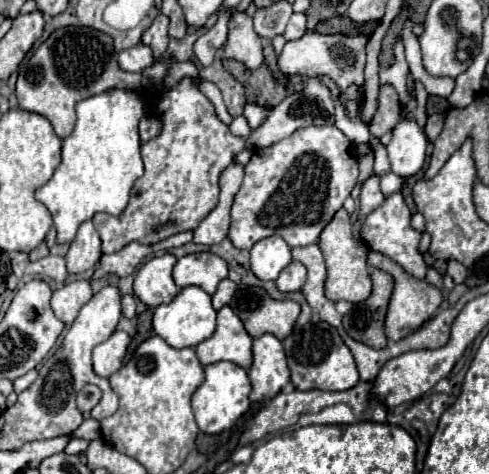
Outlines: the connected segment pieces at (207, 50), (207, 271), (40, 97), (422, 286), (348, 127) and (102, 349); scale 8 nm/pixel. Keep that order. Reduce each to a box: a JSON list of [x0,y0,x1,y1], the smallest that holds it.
[[194,10,232,68],[174,252,228,294],[16,26,234,138],[368,250,442,340],[336,102,370,144],[92,332,130,378]]

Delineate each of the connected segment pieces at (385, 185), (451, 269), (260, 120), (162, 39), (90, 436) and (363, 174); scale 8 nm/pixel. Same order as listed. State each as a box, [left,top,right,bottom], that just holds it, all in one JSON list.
[[380,174,406,196],[448,262,466,284],[244,102,270,128],[142,14,170,60],[72,418,100,440],[358,154,374,184]]

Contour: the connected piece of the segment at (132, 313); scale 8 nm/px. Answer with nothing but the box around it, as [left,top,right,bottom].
[121,295,136,319]

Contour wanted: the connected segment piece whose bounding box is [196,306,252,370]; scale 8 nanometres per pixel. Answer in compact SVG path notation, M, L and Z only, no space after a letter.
M230 306L218 310L216 332L196 346L196 354L202 366L228 360L242 368L252 364L252 338L242 326L242 320L232 312Z

